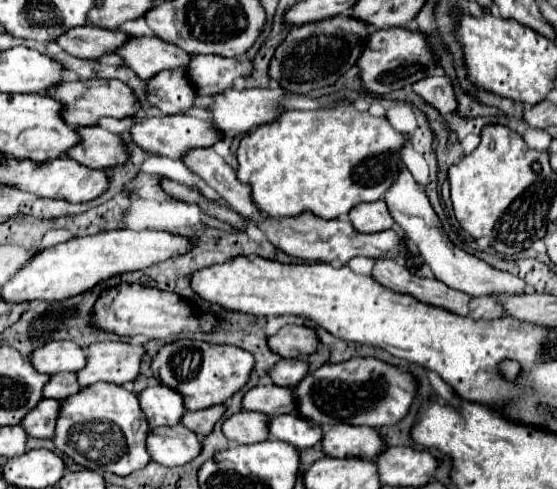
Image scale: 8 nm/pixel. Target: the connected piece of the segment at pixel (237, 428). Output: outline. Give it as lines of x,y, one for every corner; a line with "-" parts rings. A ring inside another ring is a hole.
240,411
224,421
222,431
228,441
238,441
240,445
262,443
268,439
270,417
258,411

